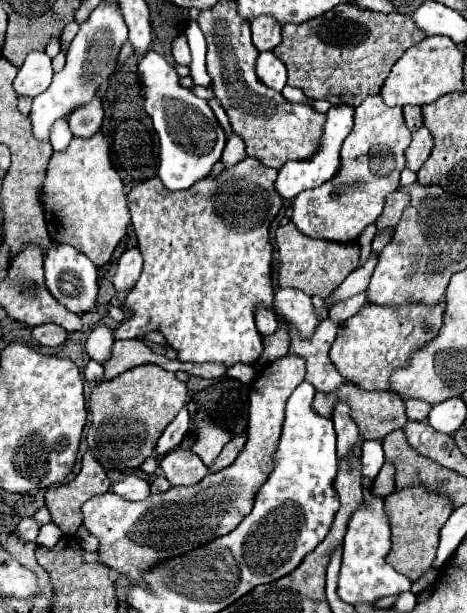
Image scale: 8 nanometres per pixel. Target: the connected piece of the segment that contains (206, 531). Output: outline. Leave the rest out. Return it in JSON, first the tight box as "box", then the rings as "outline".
{"box":[83,355,305,587],"outline":[[[285,355],[269,363],[251,387],[247,443],[233,465],[223,471],[209,473],[197,485],[171,487],[165,493],[149,495],[145,501],[127,501],[113,491],[89,499],[83,505],[83,525],[99,539],[99,563],[125,575],[131,583],[147,587],[143,571],[201,547],[217,537],[231,533],[253,509],[255,495],[273,471],[273,453],[281,437],[285,421],[285,403],[291,391],[303,381],[305,363],[297,355]]]}

